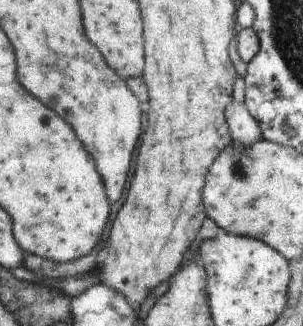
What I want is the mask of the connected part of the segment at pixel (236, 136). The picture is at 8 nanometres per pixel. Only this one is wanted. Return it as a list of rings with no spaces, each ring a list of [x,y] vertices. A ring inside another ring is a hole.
[[[245,103],[229,104],[225,108],[225,119],[234,143],[250,146],[261,139],[261,130]]]

